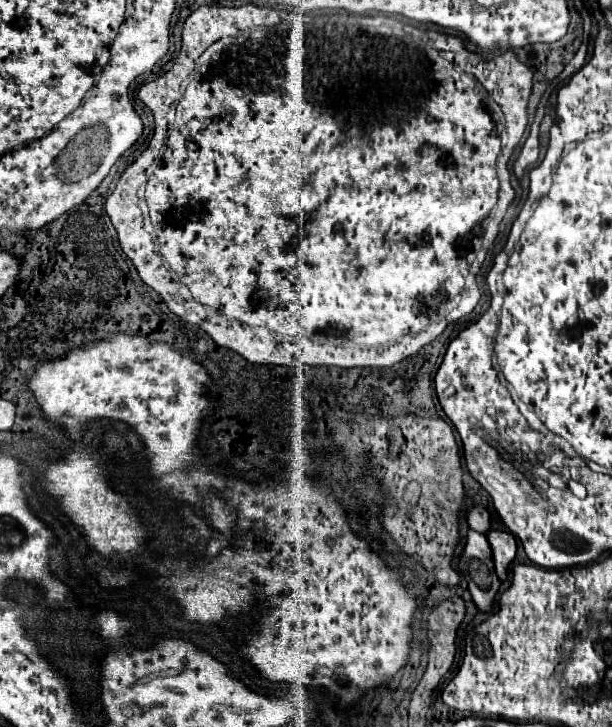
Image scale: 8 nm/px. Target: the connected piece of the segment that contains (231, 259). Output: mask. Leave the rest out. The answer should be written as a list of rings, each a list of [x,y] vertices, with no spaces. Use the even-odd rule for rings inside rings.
[[[269,5],[199,7],[183,25],[183,43],[173,67],[163,77],[151,81],[151,85],[143,85],[139,89],[139,99],[155,117],[154,135],[149,147],[121,175],[115,191],[105,203],[105,211],[117,229],[121,249],[135,263],[139,277],[163,297],[167,307],[181,321],[197,325],[217,345],[229,347],[253,363],[297,367],[301,365],[301,339],[285,339],[283,335],[305,335],[305,339],[309,339],[309,365],[335,365],[345,369],[391,367],[435,341],[449,323],[469,315],[479,302],[481,291],[476,276],[498,235],[499,224],[515,198],[508,162],[522,139],[523,129],[527,127],[531,81],[531,69],[511,51],[485,61],[483,57],[469,53],[461,39],[419,29],[413,22],[395,13],[355,15],[343,9],[301,13],[299,9]]]

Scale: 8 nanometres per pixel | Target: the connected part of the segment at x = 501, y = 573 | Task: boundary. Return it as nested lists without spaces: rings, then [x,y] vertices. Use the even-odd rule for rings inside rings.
[[[489,529],[485,537],[489,539],[489,545],[491,545],[491,551],[493,551],[493,563],[495,563],[497,577],[505,579],[507,577],[507,567],[515,559],[515,551],[517,551],[515,537],[507,531],[499,533],[495,529]]]

